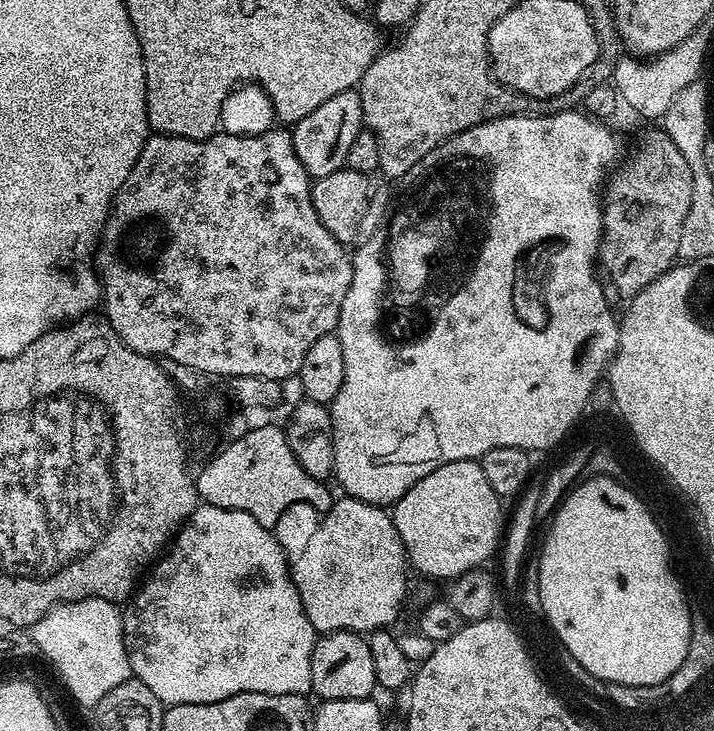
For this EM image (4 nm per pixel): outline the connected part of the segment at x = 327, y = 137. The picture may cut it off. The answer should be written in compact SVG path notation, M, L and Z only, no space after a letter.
M356 90L339 92L326 98L326 102L318 106L318 110L310 110L306 118L296 123L291 129L294 154L298 154L298 162L302 162L309 177L334 174L345 167L346 153L349 152L350 145L354 143L354 138L358 138L363 124L362 102L359 91Z

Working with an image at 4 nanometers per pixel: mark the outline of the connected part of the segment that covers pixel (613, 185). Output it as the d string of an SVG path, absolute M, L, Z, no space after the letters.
M663 130L646 133L641 138L640 145L633 150L632 157L620 169L618 168L607 177L606 187L602 192L604 210L602 264L604 260L604 268L608 271L613 286L624 295L624 298L631 298L646 286L650 286L650 282L659 278L667 268L677 263L682 224L687 211L690 210L692 171L686 158L682 158L682 150L674 146L672 139Z

